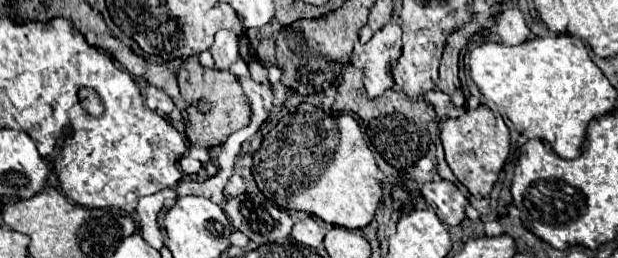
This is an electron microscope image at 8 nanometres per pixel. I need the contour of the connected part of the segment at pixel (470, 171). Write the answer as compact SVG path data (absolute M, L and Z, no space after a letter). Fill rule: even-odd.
M481 104L477 110L467 110L459 118L449 118L441 126L441 142L445 148L445 160L457 180L475 196L485 198L493 190L503 164L509 156L509 128L501 116Z

